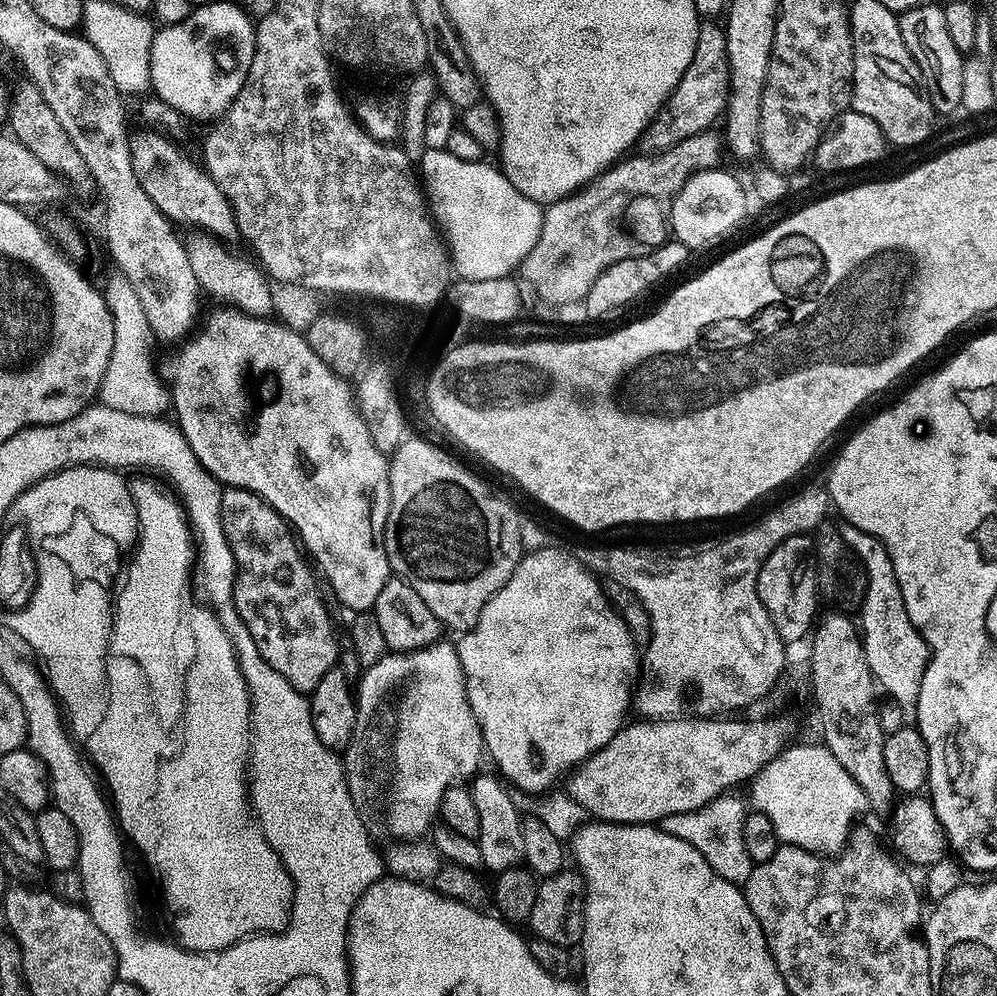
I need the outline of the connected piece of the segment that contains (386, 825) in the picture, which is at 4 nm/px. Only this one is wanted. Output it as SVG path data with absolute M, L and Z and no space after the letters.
M437 642L431 644L428 648L420 648L416 652L392 652L382 657L377 664L370 666L363 673L364 677L360 680L360 692L358 688L355 693L356 725L352 731L352 741L344 749L342 759L344 761L344 773L348 779L350 798L358 810L362 822L367 826L373 837L393 836L391 839L396 842L423 837L433 825L432 816L434 820L434 817L440 811L442 794L453 784L467 781L477 771L475 768L480 764L480 752L482 756L485 751L484 736L480 733L480 723L476 721L476 715L472 713L468 695L464 689L464 672L460 669L460 653L457 645L455 643L444 643Z

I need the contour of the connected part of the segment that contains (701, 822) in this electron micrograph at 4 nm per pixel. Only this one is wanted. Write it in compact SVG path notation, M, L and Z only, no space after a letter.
M725 794L716 800L711 800L706 806L702 806L693 812L683 812L666 816L662 821L662 827L666 834L674 834L674 838L682 838L682 842L690 842L706 862L730 883L742 886L750 878L753 870L750 854L746 854L746 842L742 842L742 822L746 815L746 804L739 800L736 794Z

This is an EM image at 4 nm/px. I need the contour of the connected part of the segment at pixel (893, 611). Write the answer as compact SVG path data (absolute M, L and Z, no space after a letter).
M847 522L841 523L838 529L853 554L864 565L868 576L868 588L865 590L863 604L858 608L858 624L862 629L864 653L872 671L872 679L883 691L884 688L888 691L887 695L891 699L900 704L905 721L915 721L922 674L930 659L928 643L920 637L920 631L906 614L900 583L882 542Z

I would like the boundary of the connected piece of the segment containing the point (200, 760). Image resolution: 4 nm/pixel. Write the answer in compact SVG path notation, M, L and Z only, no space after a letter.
M221 635L221 641L218 643L218 660L214 670L210 670L206 666L200 668L192 668L192 676L188 676L188 744L184 744L184 752L180 752L180 760L172 760L172 764L168 764L168 768L164 768L164 776L160 776L160 820L164 820L164 836L160 836L160 848L147 848L149 851L149 860L155 864L162 878L165 879L167 890L162 894L162 903L168 907L168 916L172 919L172 928L176 931L175 939L178 941L180 947L187 948L189 952L220 952L223 948L234 946L240 940L246 940L250 936L257 934L275 934L288 927L288 921L292 919L292 903L294 902L294 886L290 878L290 874L286 870L286 866L280 861L280 856L272 847L266 842L264 832L260 828L257 817L254 815L250 807L250 788L246 783L246 777L250 772L250 697L248 694L248 683L242 678L242 670L236 661L234 648L230 646L230 640Z

